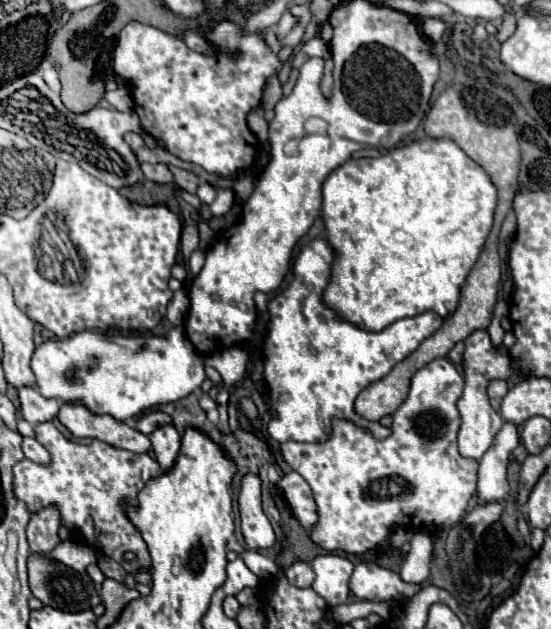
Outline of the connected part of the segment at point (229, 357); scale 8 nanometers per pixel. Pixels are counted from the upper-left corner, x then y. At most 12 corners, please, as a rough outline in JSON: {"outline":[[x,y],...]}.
{"outline":[[243,348],[205,358],[221,374],[215,400],[228,405],[228,388],[243,378],[249,354]]}

